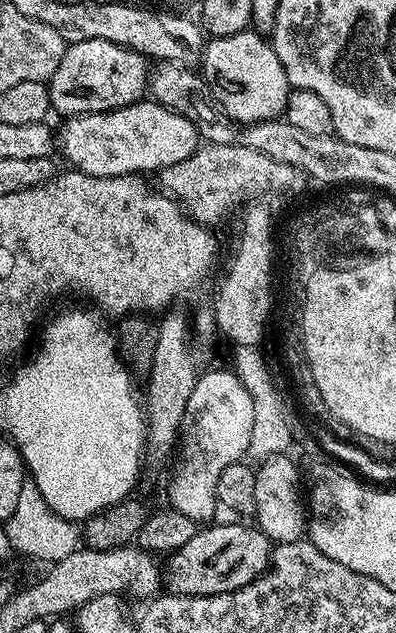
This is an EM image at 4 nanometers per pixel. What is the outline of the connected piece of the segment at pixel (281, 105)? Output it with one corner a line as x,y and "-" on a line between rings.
258,32
211,37
203,47
201,76
215,104
240,125
273,121
286,114
291,84
281,67
281,59
277,59
274,44

